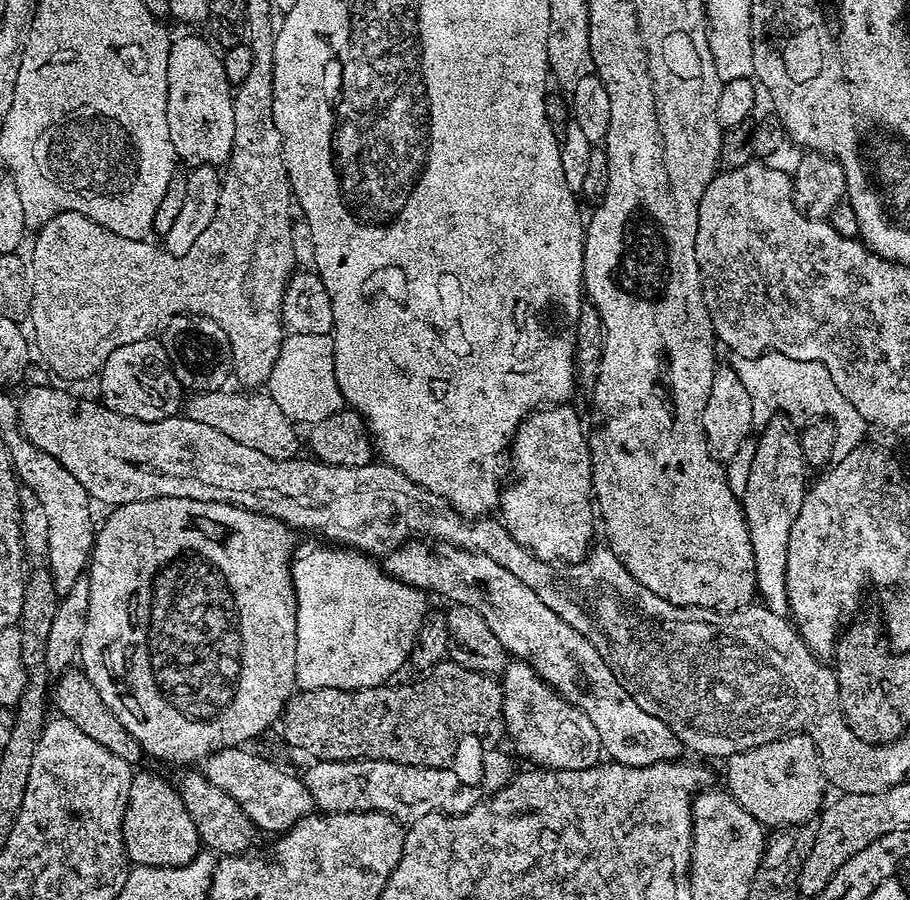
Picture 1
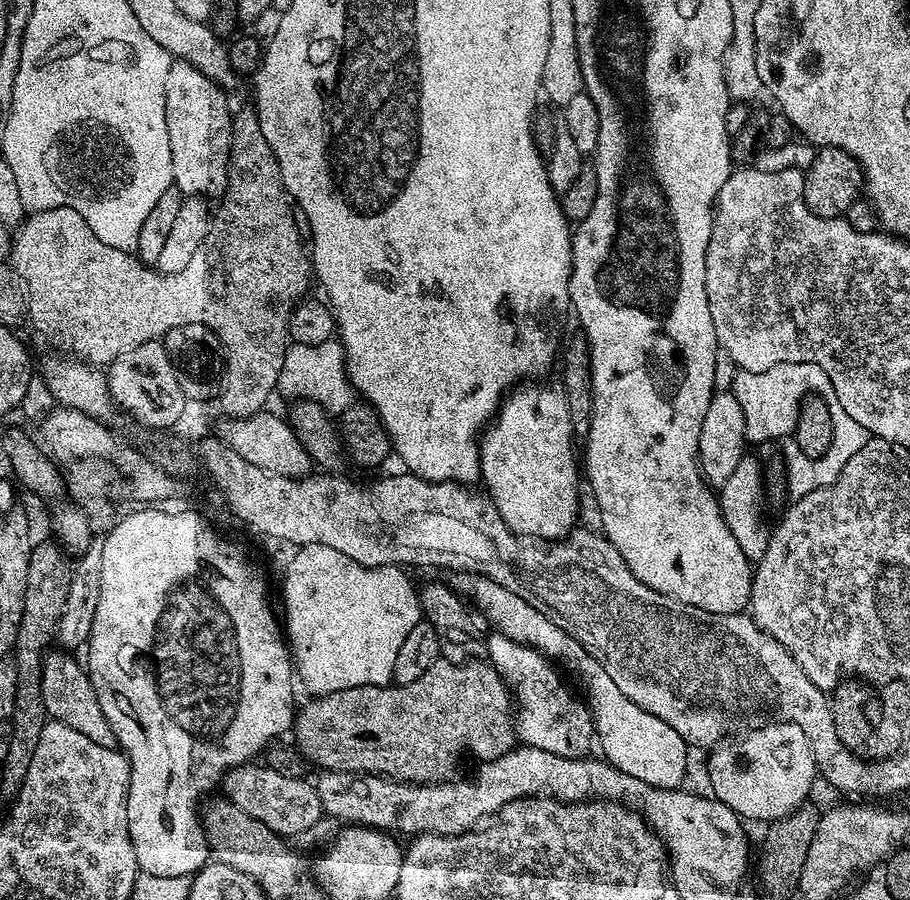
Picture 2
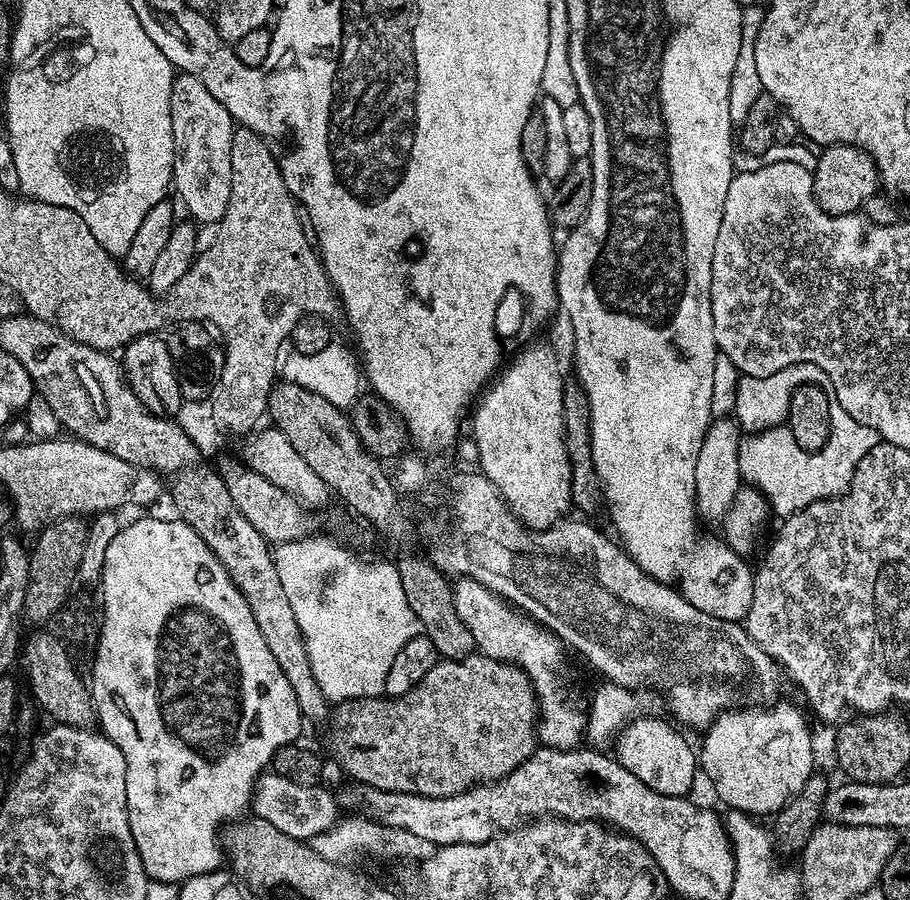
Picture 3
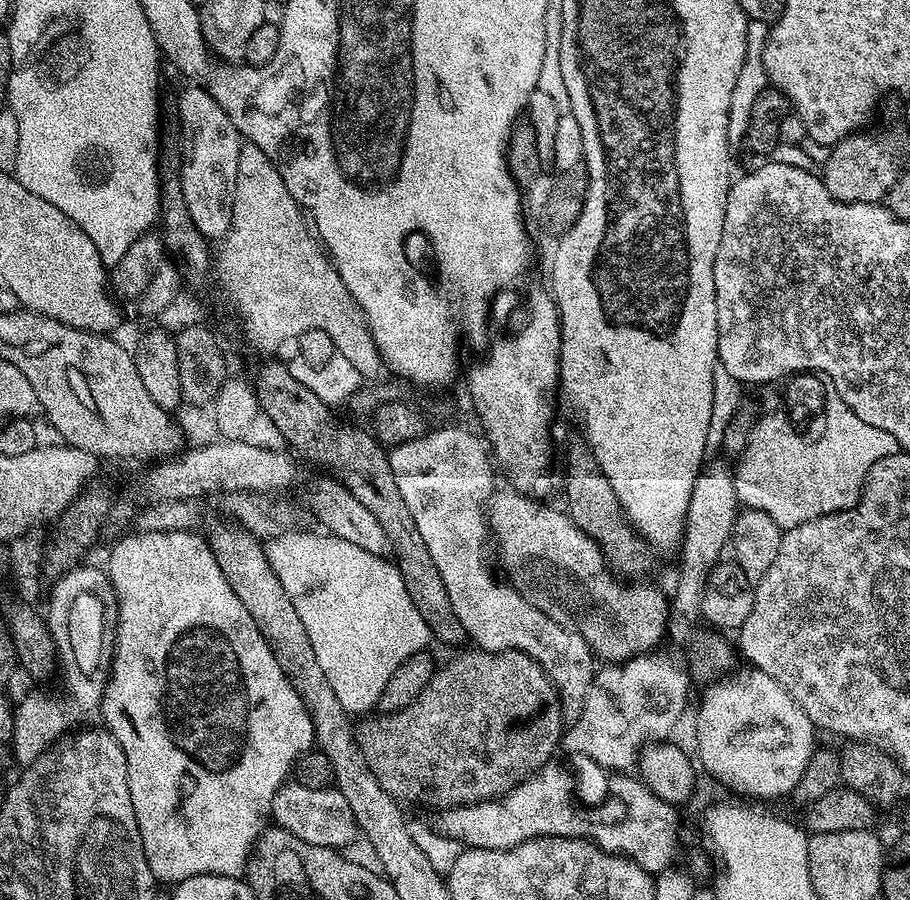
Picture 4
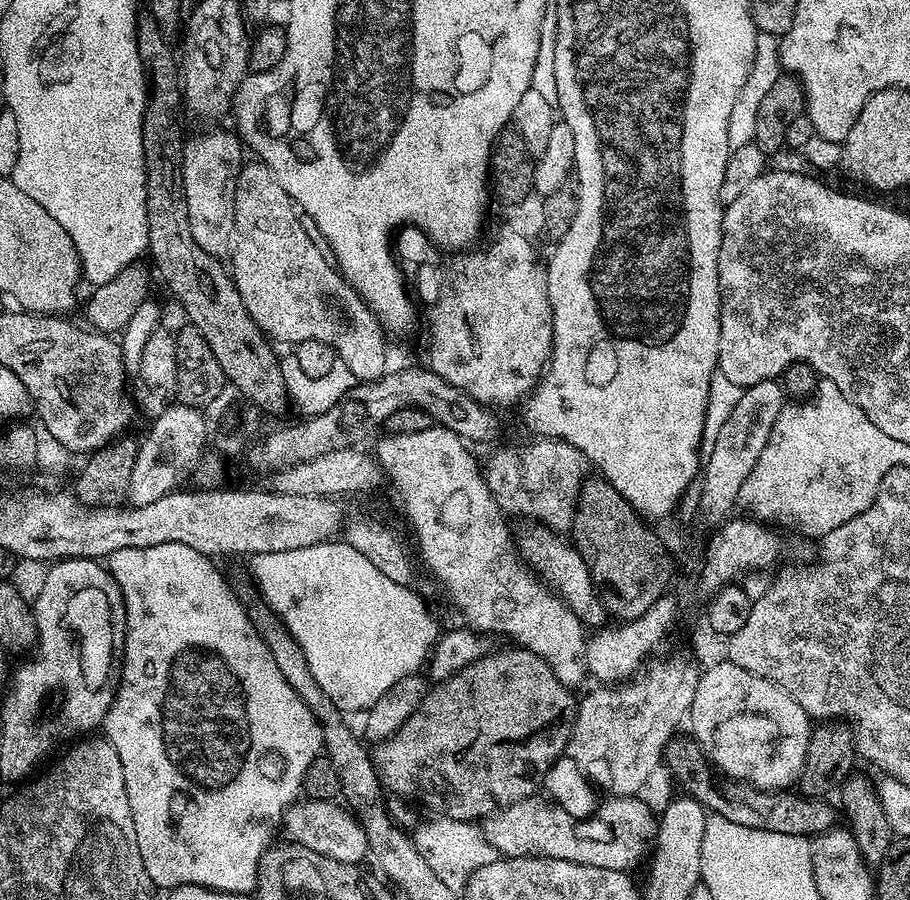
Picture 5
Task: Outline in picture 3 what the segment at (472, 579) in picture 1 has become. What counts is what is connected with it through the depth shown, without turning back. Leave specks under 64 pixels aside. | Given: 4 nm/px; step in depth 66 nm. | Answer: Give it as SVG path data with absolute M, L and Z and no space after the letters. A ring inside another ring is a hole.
M640 718L629 724L614 740L615 759L620 761L622 767L630 770L638 782L645 784L650 790L654 790L663 796L689 795L696 776L698 780L698 756L692 748L675 732L667 719L648 720Z

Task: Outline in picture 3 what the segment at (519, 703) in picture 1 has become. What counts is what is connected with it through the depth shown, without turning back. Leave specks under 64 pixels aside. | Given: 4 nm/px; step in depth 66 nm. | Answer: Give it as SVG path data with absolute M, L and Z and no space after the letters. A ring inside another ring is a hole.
M457 579L451 589L454 610L458 610L458 618L466 630L470 630L479 655L516 664L528 675L536 692L539 743L545 748L575 749L585 739L589 705L586 696L571 688L572 668L564 657L561 641L542 624L517 610L504 597L495 596L476 580Z

